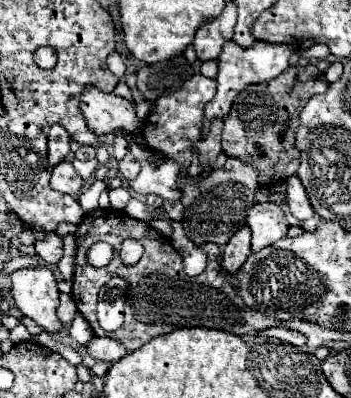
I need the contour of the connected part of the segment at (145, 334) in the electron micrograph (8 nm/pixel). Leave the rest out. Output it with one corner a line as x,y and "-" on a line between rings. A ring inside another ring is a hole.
108,208
108,210
92,210
88,212
76,230
76,266
74,266
74,280
72,280
72,298
76,302
77,311
86,318
92,326
96,336
110,336
104,332
96,322
96,306
99,290
112,276
120,276
128,282
128,296
126,296
126,316
124,326
112,334
118,342
122,342
128,352
138,350
146,342
150,342
154,336
162,336
168,332
174,332
178,328
212,328
212,330
224,330
236,336
252,334
256,330
264,330
272,326
272,318
262,314
260,310
248,308
242,298
236,294
234,286
226,282
222,270
220,270
220,256
222,250
216,244
204,244
202,250
208,254
208,266
206,270
196,276
188,278
182,270
182,256
174,250
174,246
158,234
152,226
146,222
134,220
128,214
-
126,238
134,238
144,246
144,256
136,266
124,266
120,260
120,244
-
94,242
108,242
114,250
114,256
106,268
92,268
86,262
86,250

